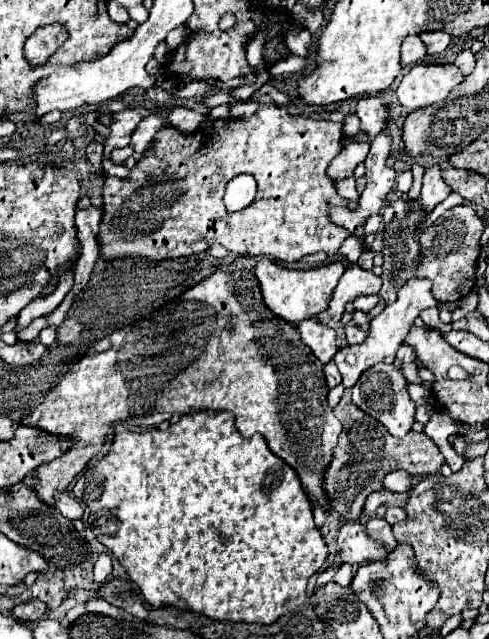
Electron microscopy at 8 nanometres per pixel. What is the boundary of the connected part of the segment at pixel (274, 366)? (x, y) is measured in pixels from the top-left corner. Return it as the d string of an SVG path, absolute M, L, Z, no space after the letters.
M253 271L214 272L210 278L184 292L178 300L164 304L152 316L94 342L88 354L72 364L70 372L58 382L58 386L52 388L44 402L22 418L20 424L40 428L50 436L74 438L68 452L64 452L58 460L42 464L34 472L38 478L34 490L48 506L54 506L54 494L66 492L68 484L86 468L90 458L102 450L106 432L116 420L154 412L162 414L164 420L172 420L174 416L186 416L200 410L230 410L236 416L238 432L242 436L254 432L262 434L268 448L296 470L310 500L318 502L324 512L330 512L330 502L324 492L324 472L332 462L332 452L342 432L342 424L328 406L326 396L328 386L320 360L316 360L310 348L300 340L298 328L276 318L264 306Z

